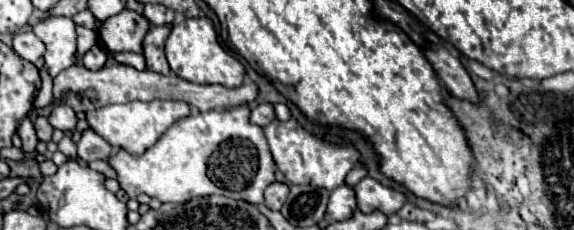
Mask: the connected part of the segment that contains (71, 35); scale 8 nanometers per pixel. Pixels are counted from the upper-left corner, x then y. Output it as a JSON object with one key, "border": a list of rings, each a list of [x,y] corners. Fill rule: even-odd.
{"border":[[[47,18],[33,24],[33,32],[45,44],[45,68],[51,78],[77,64],[77,32],[71,18]]]}

